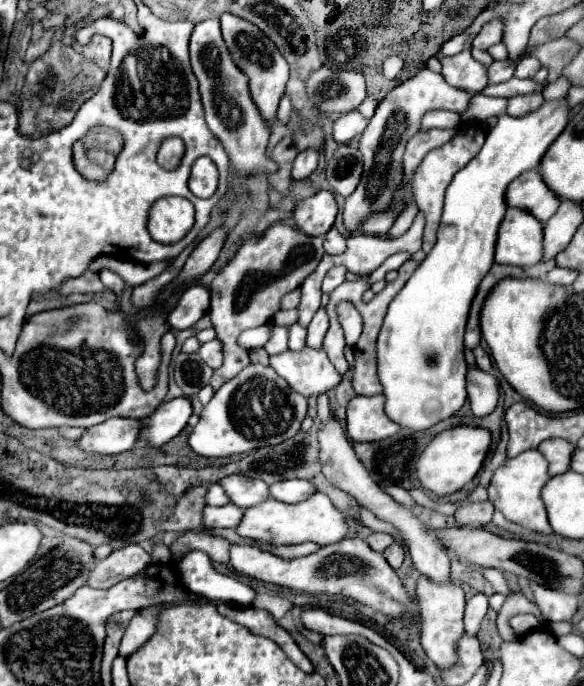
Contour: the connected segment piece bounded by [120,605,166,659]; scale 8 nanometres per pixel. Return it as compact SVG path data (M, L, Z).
M166 605L146 607L130 619L126 633L122 637L122 643L120 643L120 657L124 657L124 659L130 657L134 651L138 651L146 643L146 639L150 639L156 633L158 615L160 615L160 609L164 609L164 607Z

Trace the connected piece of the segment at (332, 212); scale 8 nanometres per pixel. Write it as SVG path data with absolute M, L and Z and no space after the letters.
M316 193L310 199L296 201L292 209L292 217L296 221L296 227L300 227L306 235L324 235L334 219L336 219L338 207L332 193Z

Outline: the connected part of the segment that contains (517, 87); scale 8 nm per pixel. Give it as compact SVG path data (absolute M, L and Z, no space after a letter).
M512 77L510 81L506 83L500 83L500 85L488 85L482 93L488 95L488 97L504 97L504 99L510 99L510 97L516 97L516 95L530 95L530 93L542 93L544 85L532 81L532 79L518 79L518 77Z

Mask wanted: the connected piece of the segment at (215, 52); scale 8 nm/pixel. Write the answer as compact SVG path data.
M208 19L194 27L190 37L190 61L192 71L200 83L206 123L228 153L232 169L240 177L274 173L276 163L266 157L270 129L264 125L264 119L260 119L260 113L248 95L248 79L244 79L244 73L232 63L232 57L228 55L218 19Z

